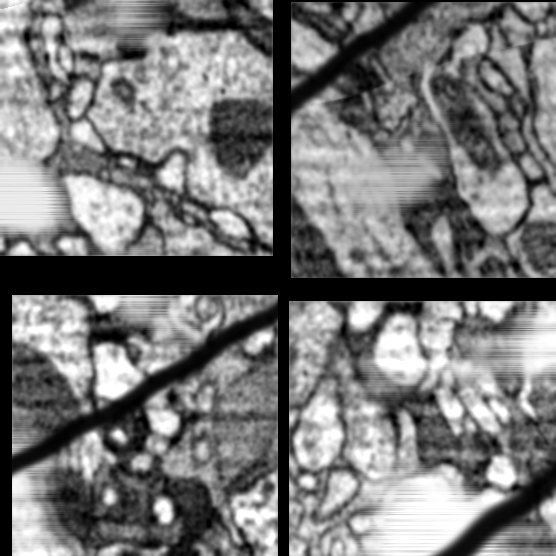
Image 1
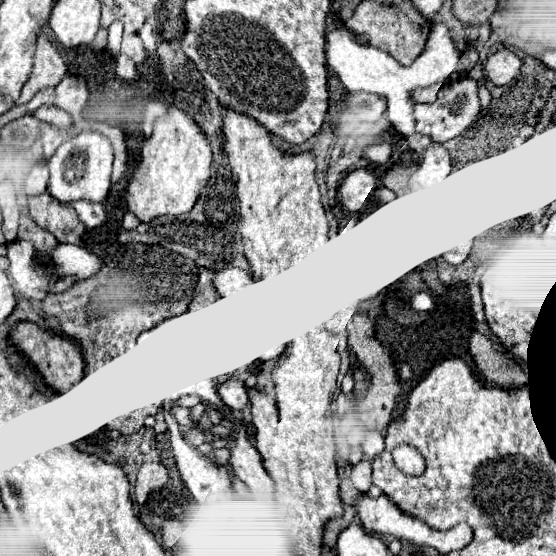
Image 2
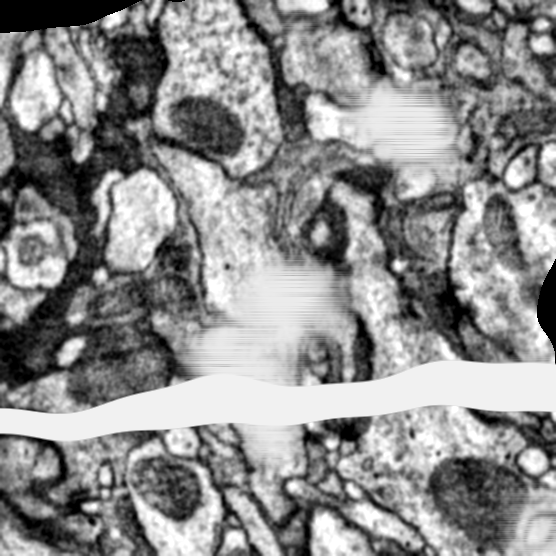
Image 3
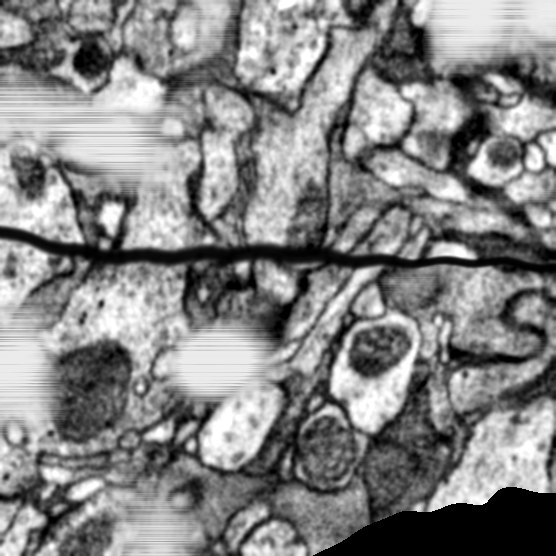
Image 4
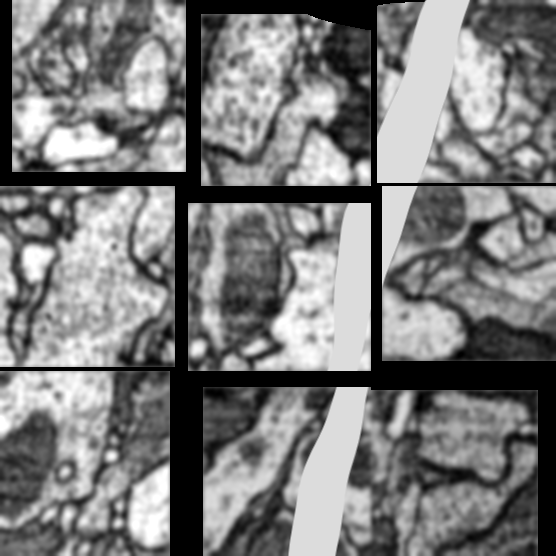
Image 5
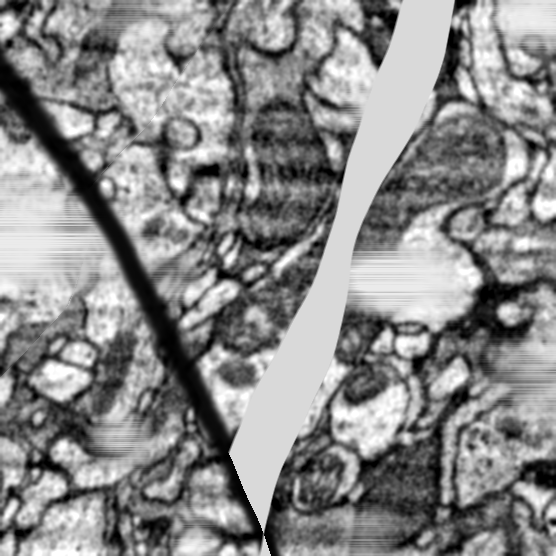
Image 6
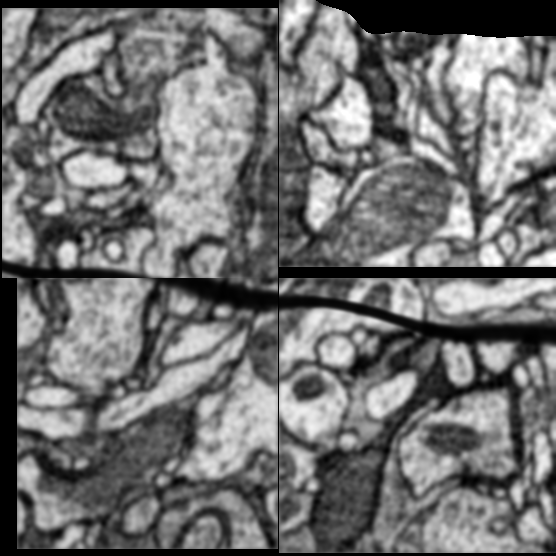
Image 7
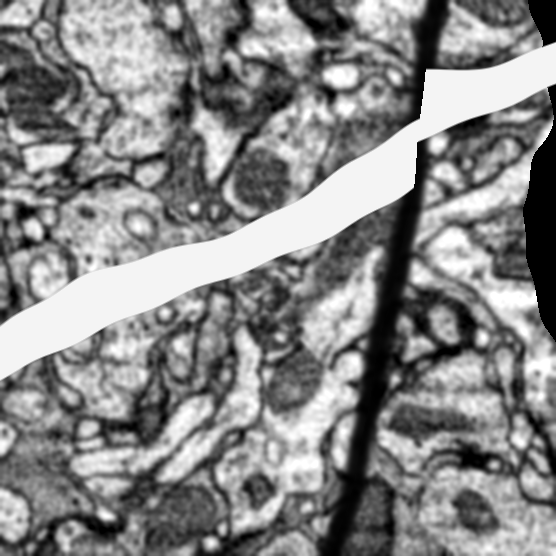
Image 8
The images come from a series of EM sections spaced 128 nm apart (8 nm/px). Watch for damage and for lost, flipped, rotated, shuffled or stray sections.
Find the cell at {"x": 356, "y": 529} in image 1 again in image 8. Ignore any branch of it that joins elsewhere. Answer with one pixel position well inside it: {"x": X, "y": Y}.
{"x": 443, "y": 171}

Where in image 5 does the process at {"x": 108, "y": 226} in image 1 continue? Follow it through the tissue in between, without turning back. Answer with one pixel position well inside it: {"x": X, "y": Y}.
{"x": 323, "y": 339}

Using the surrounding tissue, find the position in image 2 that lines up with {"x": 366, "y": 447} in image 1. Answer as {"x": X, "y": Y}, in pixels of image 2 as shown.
{"x": 41, "y": 110}

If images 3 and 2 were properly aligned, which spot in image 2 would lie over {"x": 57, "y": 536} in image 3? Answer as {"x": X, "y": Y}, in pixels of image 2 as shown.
{"x": 96, "y": 460}

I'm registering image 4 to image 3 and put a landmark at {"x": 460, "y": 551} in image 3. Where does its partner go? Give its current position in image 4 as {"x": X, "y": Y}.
{"x": 102, "y": 449}

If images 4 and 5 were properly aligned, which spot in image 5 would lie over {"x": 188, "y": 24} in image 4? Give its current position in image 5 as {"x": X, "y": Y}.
{"x": 151, "y": 72}

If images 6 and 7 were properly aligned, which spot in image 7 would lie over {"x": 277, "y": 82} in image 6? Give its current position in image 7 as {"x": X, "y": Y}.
{"x": 289, "y": 127}

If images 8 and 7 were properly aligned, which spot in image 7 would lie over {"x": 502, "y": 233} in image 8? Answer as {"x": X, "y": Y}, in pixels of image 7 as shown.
{"x": 541, "y": 308}

